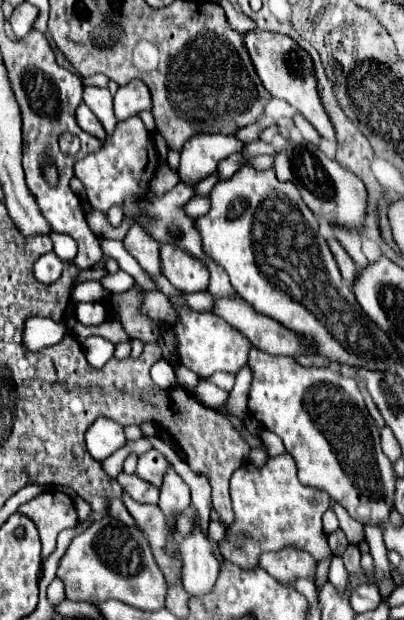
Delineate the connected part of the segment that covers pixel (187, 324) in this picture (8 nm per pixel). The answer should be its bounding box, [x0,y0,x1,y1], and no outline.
[168,295,252,377]

